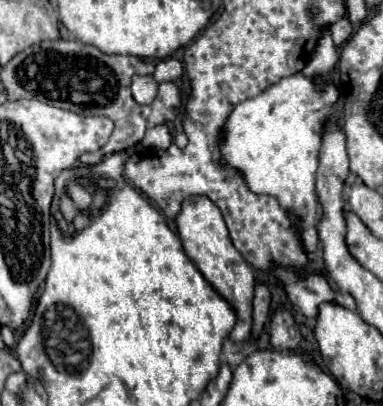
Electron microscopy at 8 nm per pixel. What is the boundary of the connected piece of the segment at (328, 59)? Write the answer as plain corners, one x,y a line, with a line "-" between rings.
326,29
322,35
320,35
320,41
318,41
318,47
316,47
316,53
312,57
312,61
308,61
308,65
302,69
302,73
306,77
318,77
318,75
328,75
334,65
338,61
338,51
332,43
332,37
330,37
330,31

